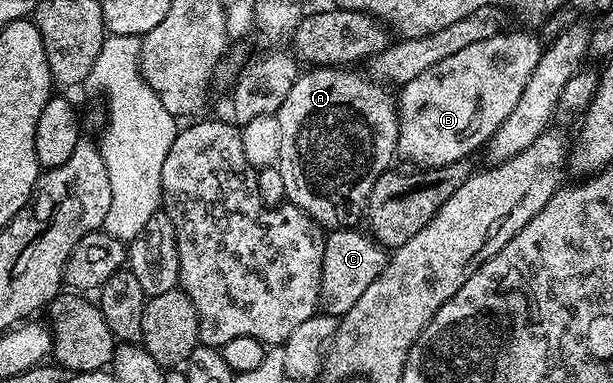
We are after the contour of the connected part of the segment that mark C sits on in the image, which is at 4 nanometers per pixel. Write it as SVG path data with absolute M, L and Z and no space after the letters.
M334 228L326 234L324 244L324 264L322 265L322 297L320 306L323 311L341 316L364 296L368 284L380 276L380 272L386 266L387 251L380 243L375 242L369 233L358 228Z

